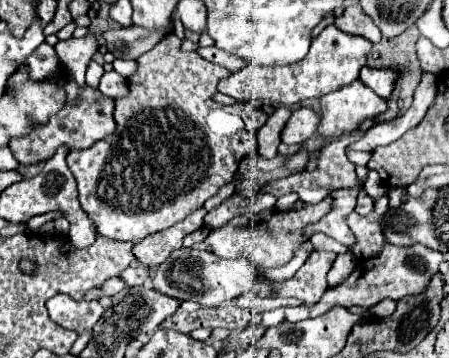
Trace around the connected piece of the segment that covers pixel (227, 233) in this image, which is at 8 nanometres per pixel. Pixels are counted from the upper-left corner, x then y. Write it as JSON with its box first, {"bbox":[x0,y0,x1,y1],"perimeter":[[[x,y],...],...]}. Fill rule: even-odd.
{"bbox":[192,196,332,270],"perimeter":[[[328,196],[320,204],[314,204],[314,206],[296,202],[294,208],[288,212],[278,212],[276,208],[260,212],[254,222],[250,222],[250,218],[246,216],[238,216],[238,218],[232,218],[226,226],[212,230],[204,242],[194,244],[192,248],[210,250],[218,258],[248,258],[254,266],[258,266],[258,270],[284,266],[292,258],[292,252],[304,242],[300,238],[300,228],[312,222],[318,222],[324,214],[330,212],[330,204],[332,204],[332,198]],[[244,226],[246,230],[242,230]]]}

